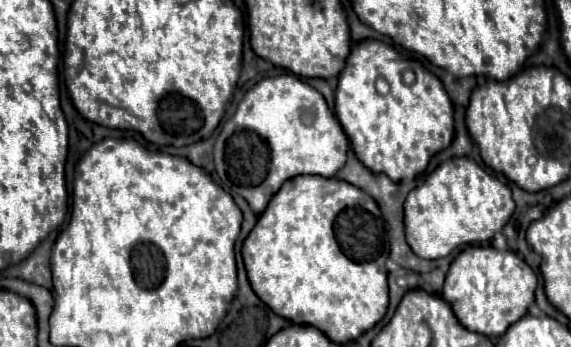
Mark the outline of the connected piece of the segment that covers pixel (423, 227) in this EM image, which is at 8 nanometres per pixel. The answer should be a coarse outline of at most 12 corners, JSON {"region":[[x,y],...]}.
{"region":[[471,158],[435,168],[405,200],[419,258],[491,240],[511,190]]}

